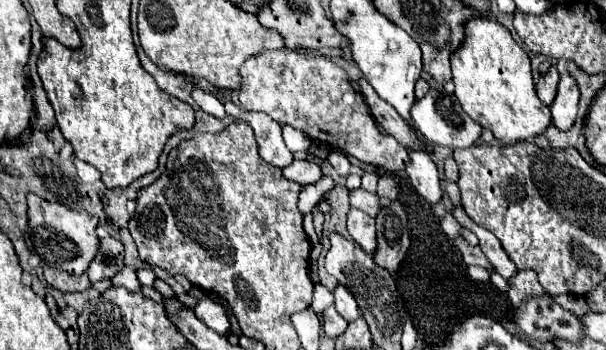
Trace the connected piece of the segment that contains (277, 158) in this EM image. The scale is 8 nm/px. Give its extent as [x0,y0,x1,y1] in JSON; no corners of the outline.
[240,111,294,169]

